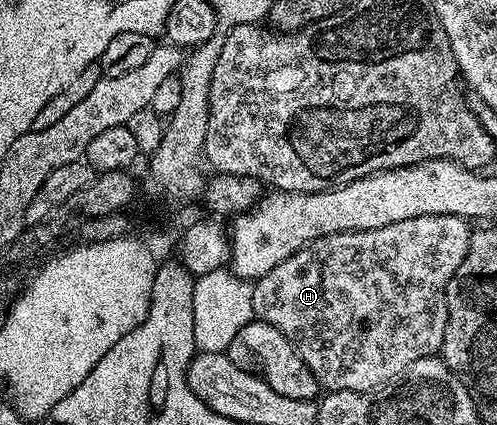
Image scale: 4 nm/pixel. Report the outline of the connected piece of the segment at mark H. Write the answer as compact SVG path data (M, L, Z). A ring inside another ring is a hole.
M426 215L425 217L397 221L397 225L385 225L381 229L338 231L332 235L314 239L301 249L297 249L297 253L285 257L279 265L273 265L273 269L269 269L269 273L254 280L251 296L253 297L255 319L258 322L273 325L273 329L285 333L285 337L295 346L307 368L315 374L320 388L327 391L376 391L379 387L392 383L397 376L405 373L405 369L409 369L409 365L413 365L418 359L432 358L442 348L445 325L447 324L445 292L449 281L457 273L461 261L465 261L465 257L469 253L472 230L472 224L461 221L458 215Z

